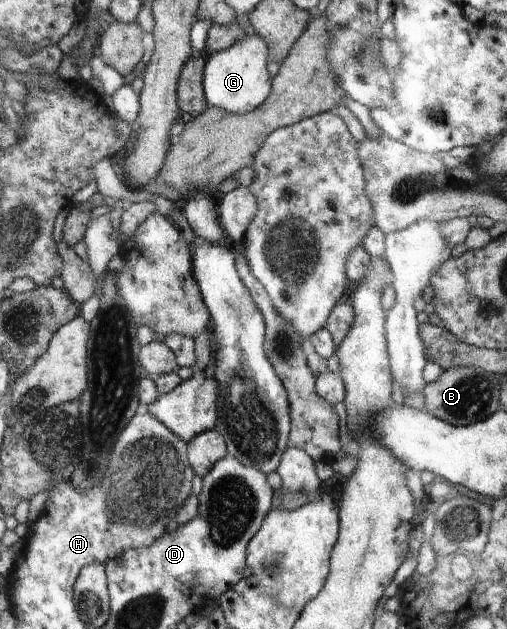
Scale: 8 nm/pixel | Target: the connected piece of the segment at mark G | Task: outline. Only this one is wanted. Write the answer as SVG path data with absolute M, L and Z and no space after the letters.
M247 34L239 38L230 48L206 54L206 64L203 70L203 89L210 107L225 110L230 114L244 114L254 110L260 103L263 103L271 93L271 77L266 65L269 58L267 42L258 34Z

